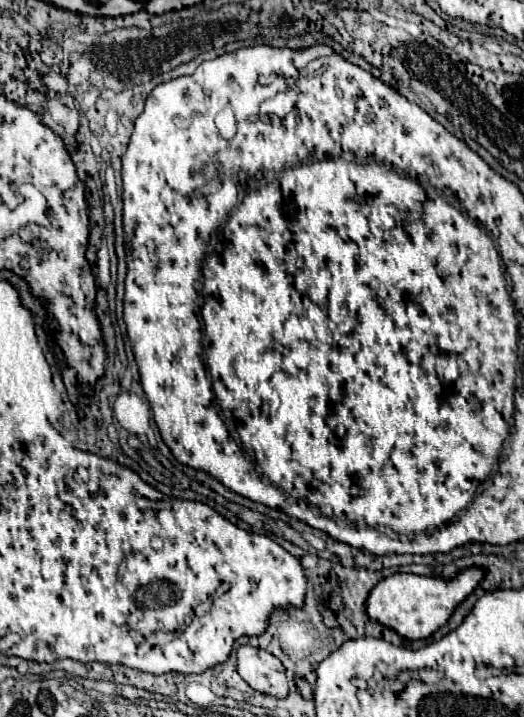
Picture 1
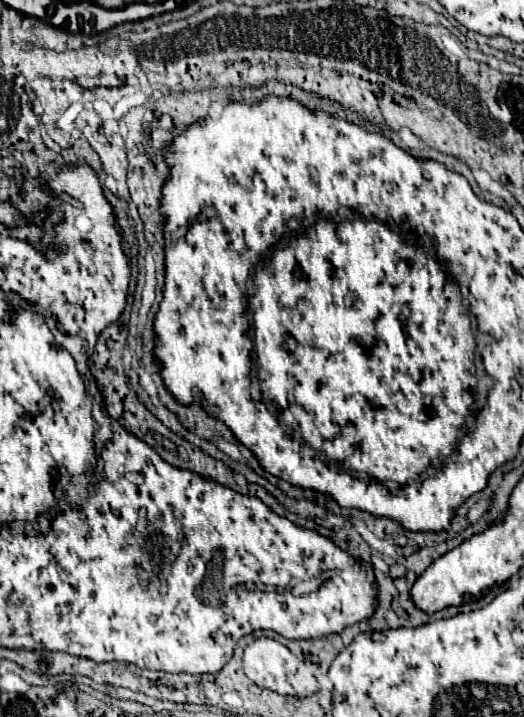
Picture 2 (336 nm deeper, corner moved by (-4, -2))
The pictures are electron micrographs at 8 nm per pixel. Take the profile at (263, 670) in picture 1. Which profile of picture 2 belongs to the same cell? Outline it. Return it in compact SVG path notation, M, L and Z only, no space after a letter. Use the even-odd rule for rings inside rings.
M257 638L245 648L243 654L243 670L245 674L261 688L273 690L283 696L297 696L297 698L309 698L319 692L319 682L311 674L305 662L301 662L297 656L293 656L283 644L271 638Z

